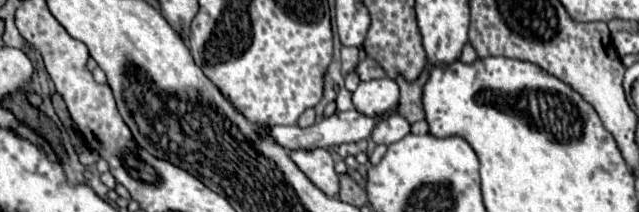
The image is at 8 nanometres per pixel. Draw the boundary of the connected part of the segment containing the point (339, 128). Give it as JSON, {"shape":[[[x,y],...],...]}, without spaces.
{"shape":[[[357,109],[353,111],[337,111],[323,121],[301,129],[297,125],[271,127],[271,135],[275,141],[287,149],[313,149],[313,147],[335,147],[341,143],[351,143],[359,139],[369,139],[371,129],[383,117],[363,117]]]}

